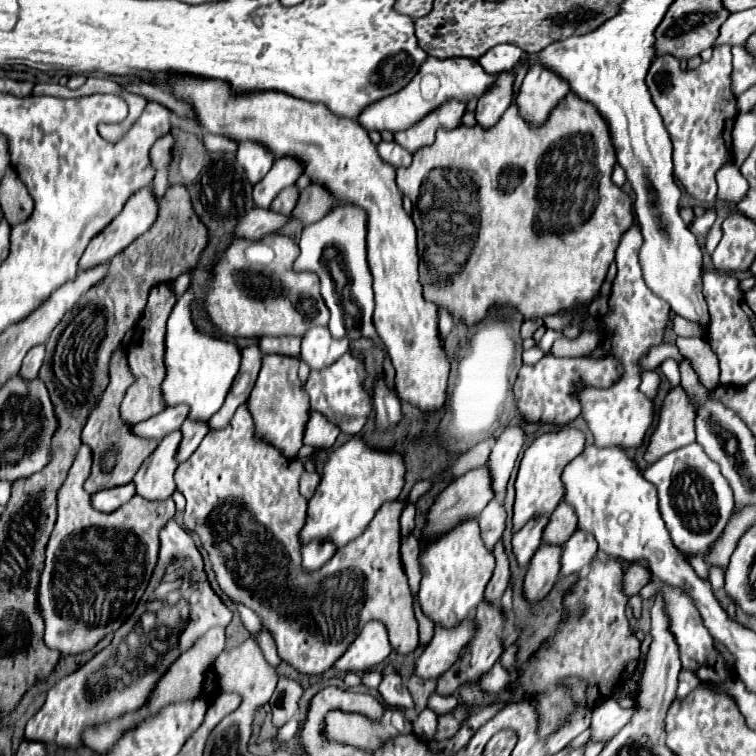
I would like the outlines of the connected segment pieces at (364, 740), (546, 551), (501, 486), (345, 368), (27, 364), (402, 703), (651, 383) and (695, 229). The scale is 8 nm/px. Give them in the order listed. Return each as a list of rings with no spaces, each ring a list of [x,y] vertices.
[[[389,708],[379,722],[371,722],[361,714],[345,714],[333,710],[325,720],[325,732],[331,740],[339,740],[361,750],[375,750],[381,748],[387,738],[399,734],[391,724],[391,714],[393,710]]]
[[[541,544],[535,556],[531,558],[527,576],[525,576],[525,598],[537,602],[549,594],[553,588],[559,570],[561,570],[561,546]]]
[[[509,426],[503,430],[503,434],[497,438],[491,456],[489,456],[489,470],[493,478],[493,490],[495,498],[503,502],[505,498],[505,486],[509,480],[509,474],[515,466],[515,460],[525,444],[525,430],[519,426]]]
[[[345,354],[329,368],[311,370],[304,390],[309,396],[311,408],[315,408],[315,412],[321,412],[329,422],[337,424],[343,430],[351,420],[357,420],[357,430],[363,430],[363,426],[367,424],[367,420],[373,412],[371,396],[363,386],[365,378],[367,378],[367,374],[365,374],[363,362],[357,360],[353,354]]]
[[[39,344],[39,346],[33,346],[25,360],[23,360],[23,366],[21,366],[21,374],[25,378],[35,378],[39,374],[39,368],[43,364],[43,358],[45,358],[45,344]]]
[[[387,666],[383,670],[383,682],[379,686],[379,692],[385,700],[385,704],[393,706],[393,708],[413,708],[413,700],[411,700],[411,694],[409,690],[403,686],[403,680],[401,676],[391,668]]]
[[[643,372],[641,374],[641,392],[647,398],[655,398],[657,390],[659,390],[659,382],[661,382],[661,378],[657,372]]]
[[[705,212],[705,216],[695,218],[695,220],[689,224],[689,230],[691,230],[691,232],[699,238],[699,242],[703,244],[709,228],[713,226],[713,222],[715,222],[715,214],[713,214],[713,212]]]

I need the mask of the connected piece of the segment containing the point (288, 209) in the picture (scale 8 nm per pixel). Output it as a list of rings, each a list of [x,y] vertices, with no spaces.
[[[289,186],[285,188],[271,204],[271,210],[279,212],[279,214],[285,214],[285,216],[291,216],[295,204],[297,204],[297,198],[299,198],[299,190],[295,186]]]

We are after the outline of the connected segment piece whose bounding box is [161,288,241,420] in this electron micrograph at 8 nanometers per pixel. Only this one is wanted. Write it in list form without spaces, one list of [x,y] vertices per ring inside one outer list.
[[[195,290],[187,292],[177,300],[173,312],[167,320],[167,338],[165,338],[165,364],[167,376],[163,380],[163,398],[167,406],[189,404],[191,414],[197,420],[209,420],[225,402],[225,396],[233,384],[233,378],[239,372],[241,350],[233,342],[217,340],[209,332],[197,328],[191,318],[191,302],[195,300]]]

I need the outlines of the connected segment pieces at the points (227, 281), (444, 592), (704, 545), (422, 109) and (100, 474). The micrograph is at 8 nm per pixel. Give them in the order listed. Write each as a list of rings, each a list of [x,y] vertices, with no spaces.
[[[273,234],[267,240],[269,248],[273,248],[275,258],[265,266],[253,266],[249,258],[245,256],[245,250],[253,244],[245,238],[235,238],[233,244],[225,250],[219,264],[213,270],[213,280],[209,282],[209,294],[207,294],[207,312],[211,320],[219,326],[219,330],[233,338],[261,338],[261,336],[303,336],[313,326],[327,326],[329,322],[329,310],[319,294],[319,278],[311,272],[295,272],[293,260],[297,258],[297,244],[283,234]]]
[[[467,518],[461,520],[449,532],[427,540],[423,544],[423,550],[419,552],[419,566],[421,566],[419,604],[423,614],[431,618],[435,624],[453,628],[461,620],[465,620],[483,600],[485,586],[493,576],[495,556],[491,550],[485,548],[479,536],[477,518]]]
[[[689,444],[665,454],[640,472],[659,492],[661,518],[667,524],[675,548],[685,554],[709,554],[733,512],[733,492],[719,472],[719,464],[715,464],[699,444]]]
[[[427,56],[427,60],[421,64],[421,70],[415,74],[415,78],[397,94],[387,96],[385,100],[379,100],[377,104],[371,104],[365,108],[365,112],[359,116],[359,124],[367,130],[405,130],[419,120],[423,120],[433,108],[441,106],[447,100],[463,100],[469,102],[471,98],[479,98],[485,94],[487,88],[497,80],[497,76],[485,74],[481,64],[477,60],[469,58],[453,58],[453,60],[437,60],[433,56]]]
[[[121,344],[117,348],[117,354],[113,352],[113,358],[111,358],[111,382],[109,386],[105,388],[105,392],[101,394],[101,400],[97,402],[97,406],[91,410],[89,414],[89,420],[81,432],[81,442],[87,444],[93,452],[93,466],[91,466],[91,474],[85,482],[85,490],[89,494],[95,494],[99,490],[105,490],[105,488],[115,488],[115,486],[123,486],[123,484],[129,484],[135,476],[135,472],[139,470],[139,466],[143,464],[143,460],[157,448],[157,440],[145,440],[137,434],[131,432],[131,426],[125,424],[121,420],[121,414],[119,414],[119,406],[121,406],[121,400],[125,398],[125,392],[127,388],[133,384],[135,376],[129,368],[129,362],[125,358],[125,346]]]

